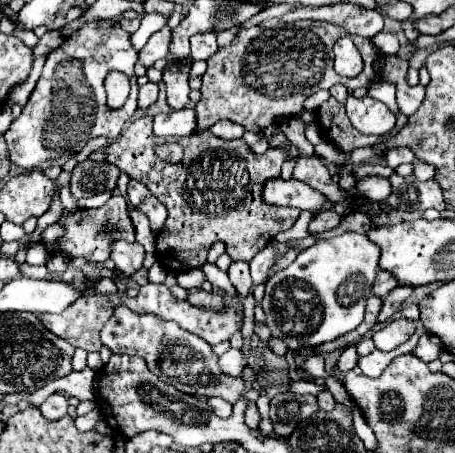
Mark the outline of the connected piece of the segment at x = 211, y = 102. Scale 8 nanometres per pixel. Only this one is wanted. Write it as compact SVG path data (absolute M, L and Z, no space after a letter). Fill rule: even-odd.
M281 18L263 20L247 30L241 30L233 42L225 48L219 48L211 60L207 60L207 72L203 74L201 100L195 106L197 112L197 132L207 130L219 120L239 122L245 130L261 132L267 126L275 124L281 116L293 116L303 112L303 100L317 92L317 88L331 88L335 84L345 84L347 88L363 88L379 72L373 70L373 60L387 60L383 80L395 80L397 84L397 102L399 110L405 116L411 116L419 108L425 96L425 88L419 84L411 88L405 80L407 60L397 56L381 56L375 52L369 38L353 36L357 50L363 54L363 72L355 78L343 78L333 70L333 44L337 38L347 36L341 26L317 20L297 20L283 22Z

